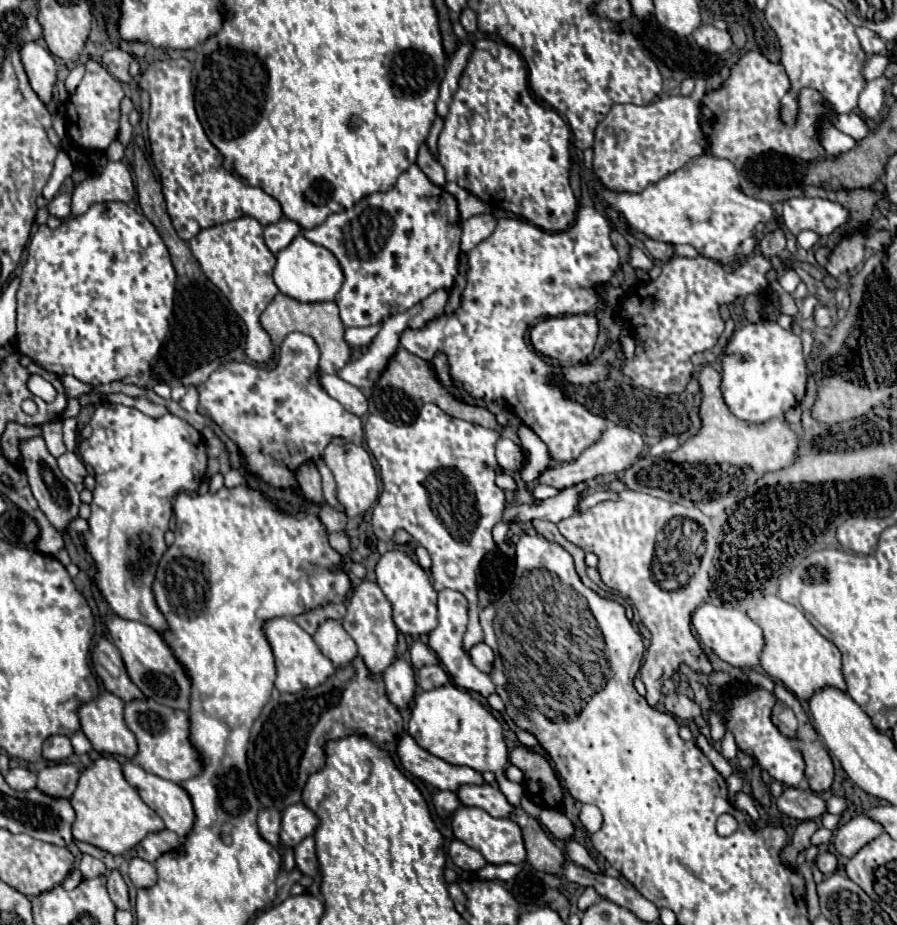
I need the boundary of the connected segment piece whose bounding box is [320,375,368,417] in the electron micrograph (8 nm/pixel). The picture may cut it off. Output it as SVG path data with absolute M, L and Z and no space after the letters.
M322 375L322 377L320 377L320 383L322 383L324 391L326 391L330 397L334 397L336 401L340 401L340 403L344 405L346 411L350 411L350 413L354 413L354 415L358 415L358 417L364 417L364 415L366 415L366 411L368 411L368 401L366 401L364 393L362 393L358 387L346 383L346 381L340 379L338 375Z

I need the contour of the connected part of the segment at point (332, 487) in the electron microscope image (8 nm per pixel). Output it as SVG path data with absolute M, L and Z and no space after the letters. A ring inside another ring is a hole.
M316 461L316 463L318 463L318 471L320 471L320 475L322 475L322 489L324 489L326 501L328 501L332 507L344 511L344 509L340 507L340 503L336 501L336 483L334 483L334 477L332 477L330 469L328 469L322 461Z

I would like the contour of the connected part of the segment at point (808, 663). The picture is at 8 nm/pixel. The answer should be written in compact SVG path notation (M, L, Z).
M776 595L764 597L762 603L750 607L748 617L760 625L764 633L764 649L760 653L760 667L766 675L770 675L776 681L782 681L788 691L792 691L798 699L808 701L810 695L824 687L832 685L838 689L846 689L842 669L840 669L840 651L834 643L824 639L804 617L800 609L794 605L782 601Z

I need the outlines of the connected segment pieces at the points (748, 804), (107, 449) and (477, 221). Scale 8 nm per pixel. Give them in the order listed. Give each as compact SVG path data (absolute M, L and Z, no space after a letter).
M740 793L740 795L738 795L738 809L748 811L748 815L750 815L750 819L752 819L752 823L754 823L754 825L758 825L758 811L756 811L756 807L754 807L754 803L752 803L752 799L750 799L748 795L744 795L744 793Z
M102 403L96 407L92 419L92 437L82 439L78 451L96 473L96 489L94 499L90 503L90 535L84 535L90 555L98 567L98 587L112 607L112 611L124 619L134 619L146 625L152 625L156 631L166 629L166 621L158 611L152 595L152 581L158 567L160 557L166 551L164 533L168 531L172 517L172 501L182 489L190 489L190 493L198 491L204 473L206 473L206 445L204 437L194 429L192 443L192 425L172 413L166 413L160 419L148 417L138 409L130 409L124 405Z
M476 215L466 221L462 221L462 251L468 253L474 249L480 241L488 239L496 227L496 219L492 215Z

